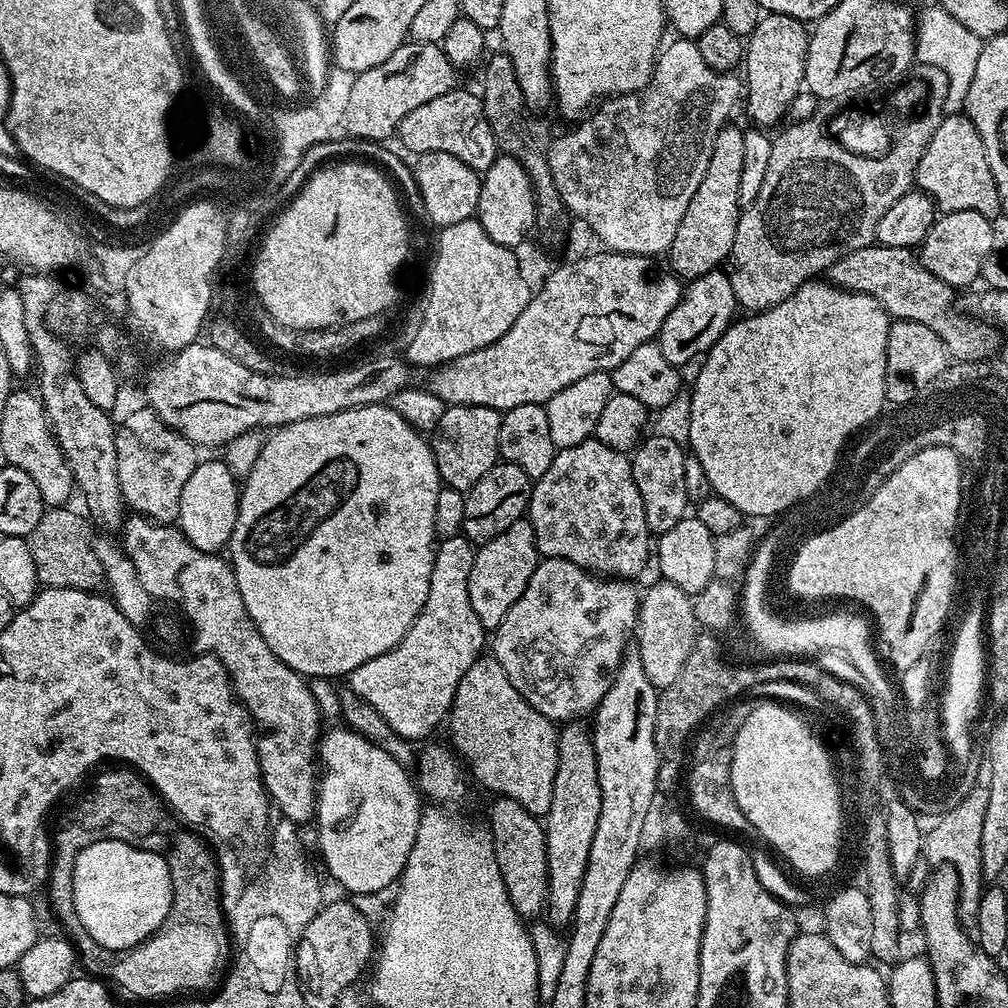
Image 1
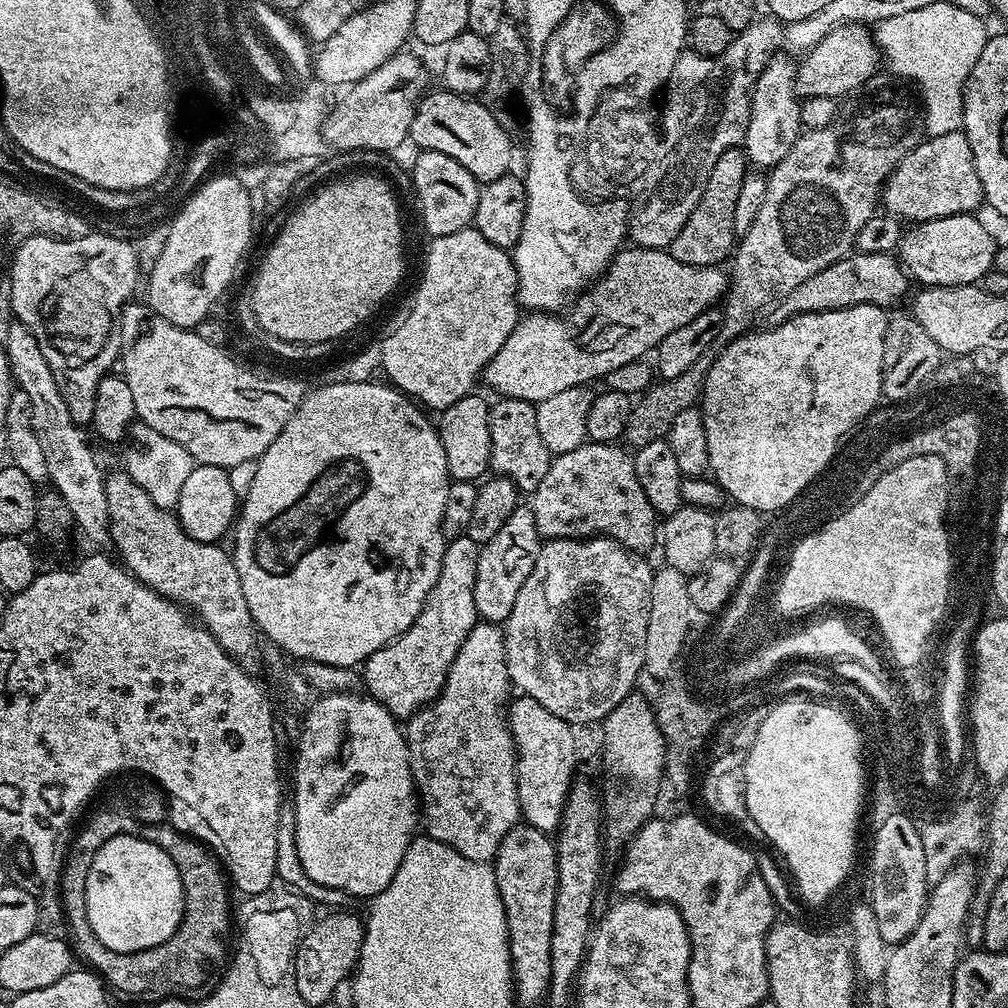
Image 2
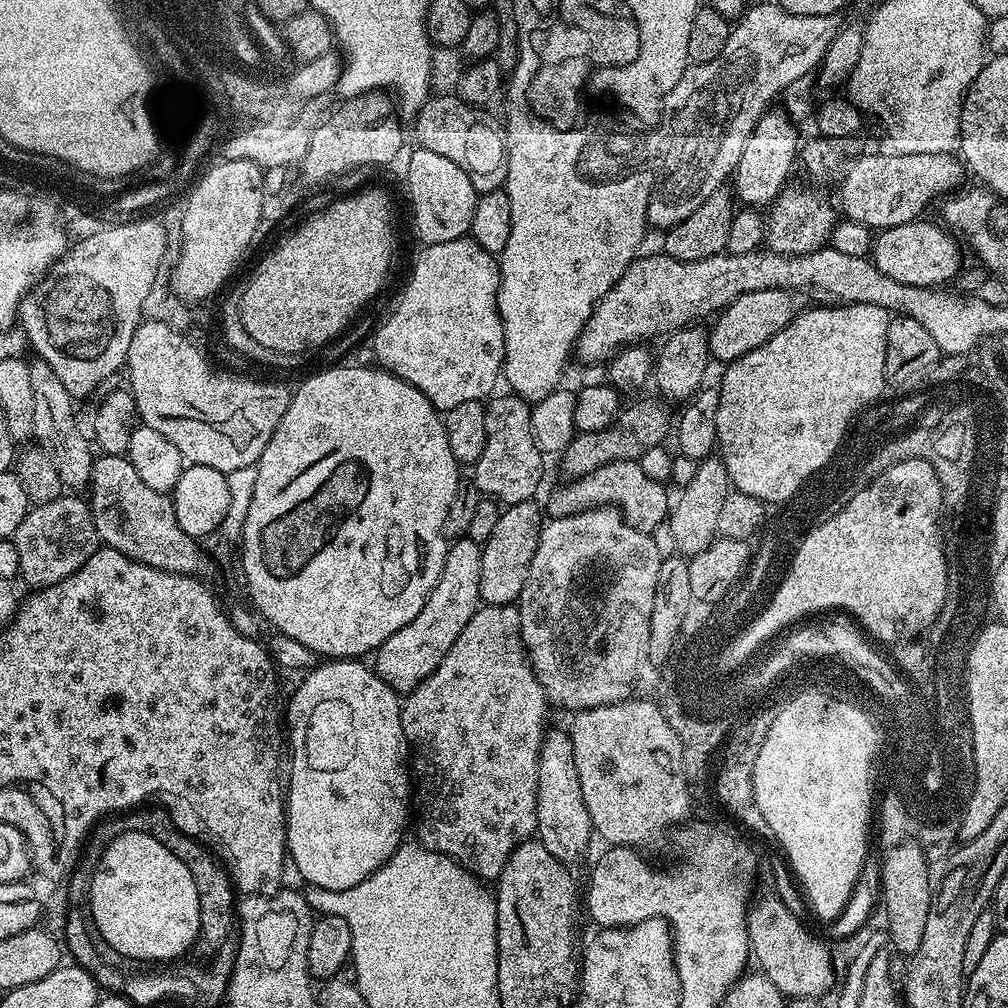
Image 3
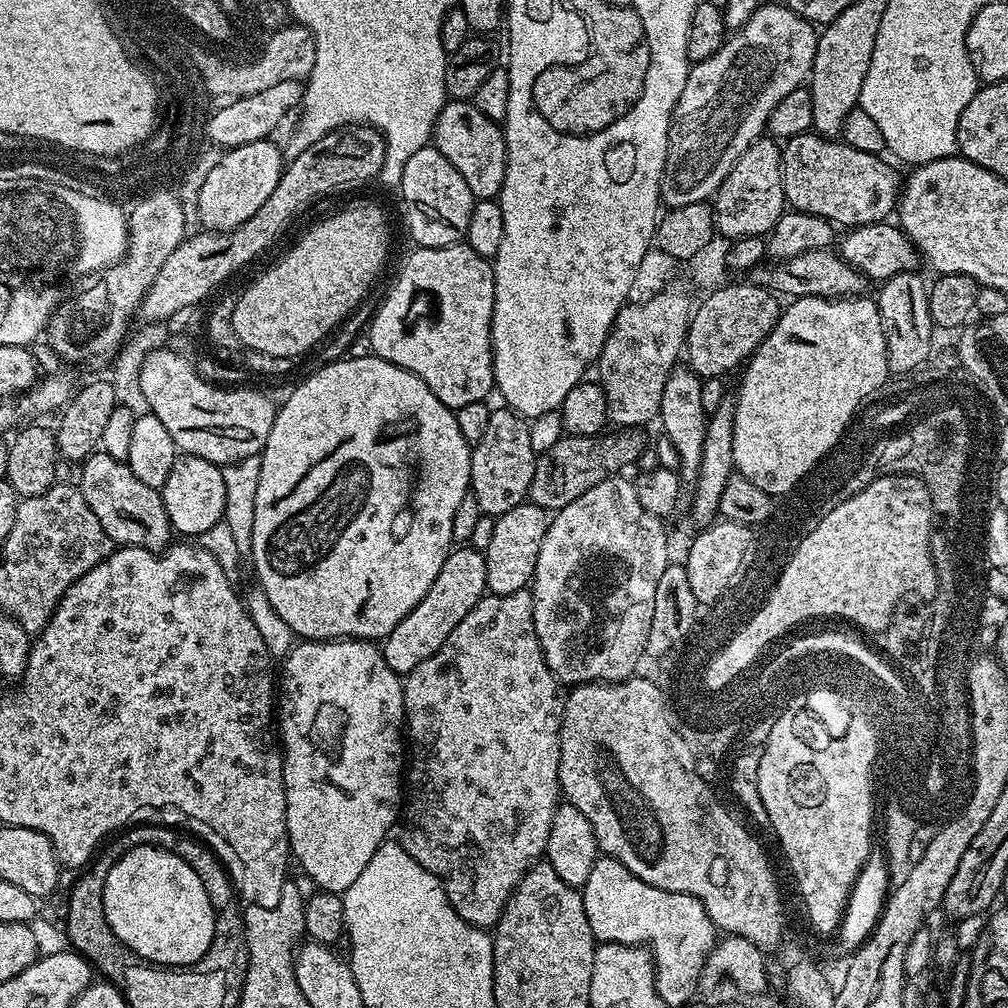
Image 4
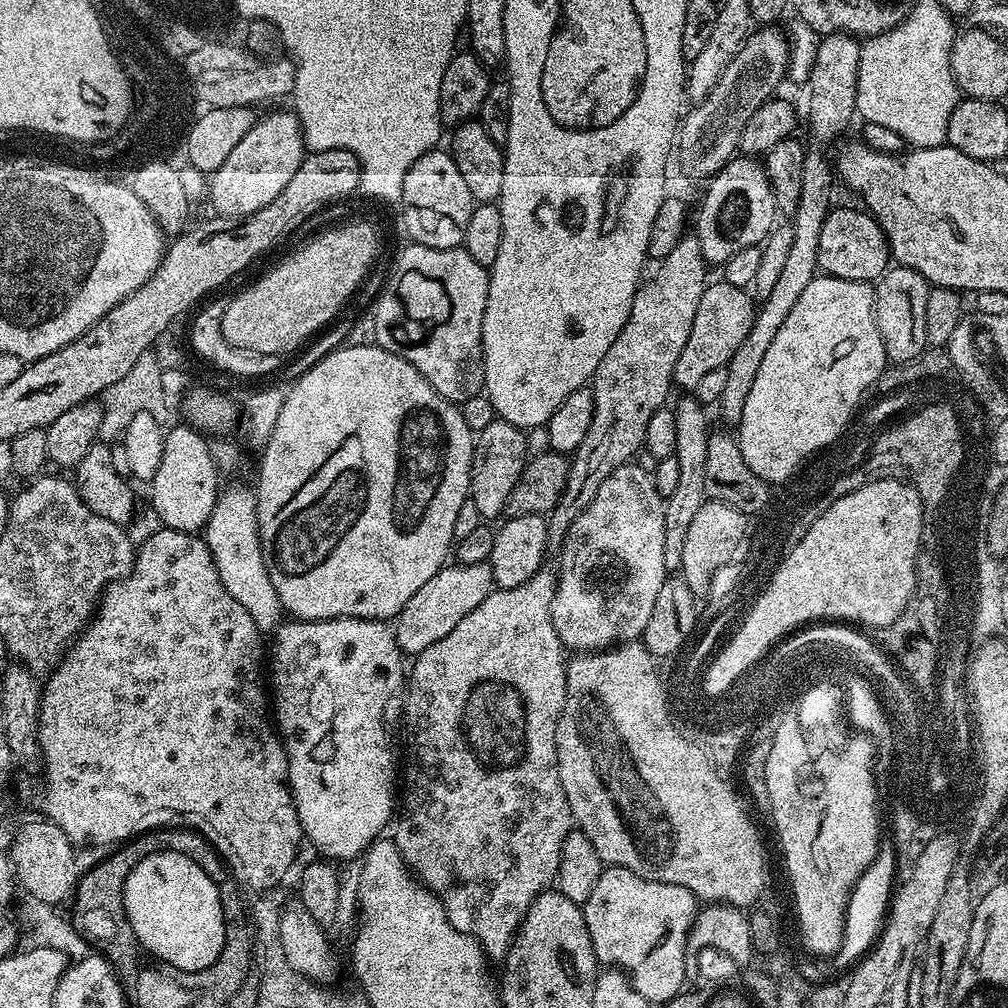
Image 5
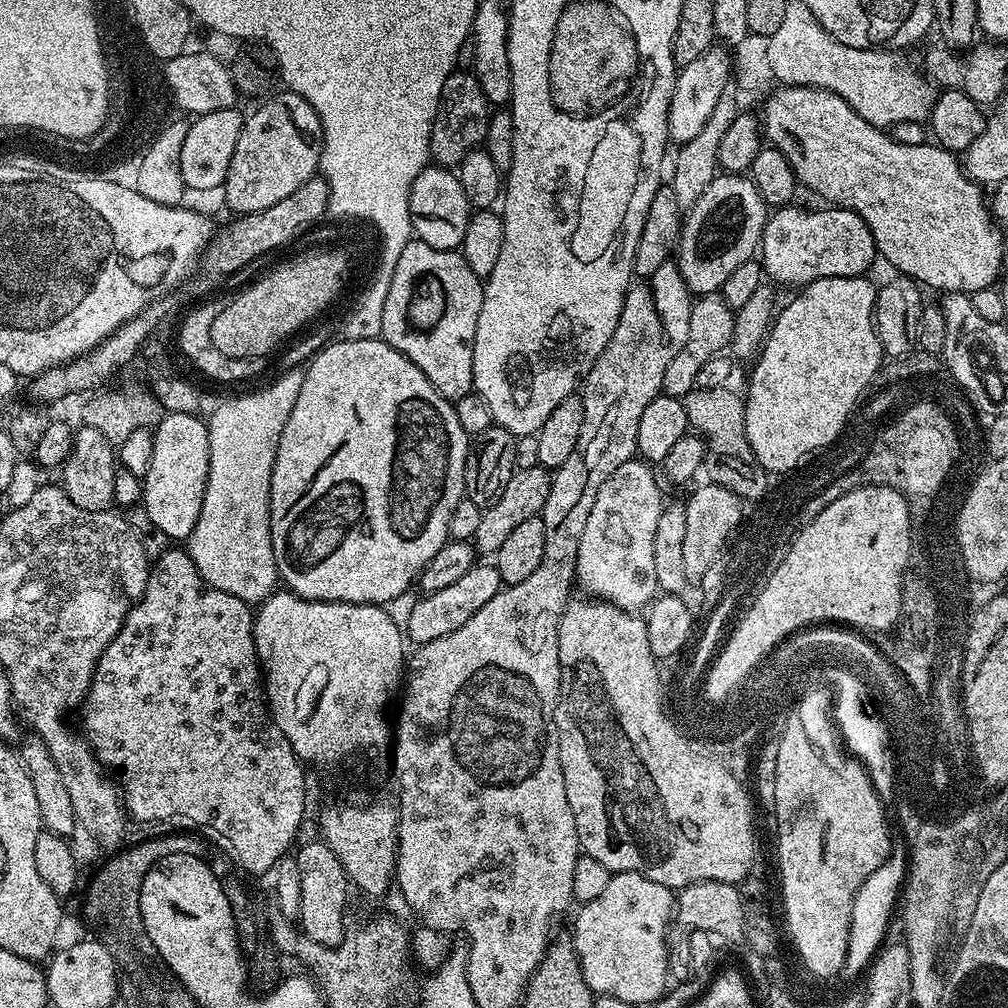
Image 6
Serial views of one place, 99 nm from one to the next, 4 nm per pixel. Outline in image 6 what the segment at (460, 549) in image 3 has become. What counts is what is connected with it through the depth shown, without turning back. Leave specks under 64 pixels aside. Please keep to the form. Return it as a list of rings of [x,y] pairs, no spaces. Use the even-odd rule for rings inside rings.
[[[477,562],[470,570],[466,570],[466,575],[458,578],[458,582],[453,582],[451,586],[446,586],[442,590],[421,595],[420,601],[408,612],[408,628],[406,624],[406,636],[409,641],[413,640],[413,645],[419,646],[426,642],[434,642],[434,638],[442,638],[442,634],[450,634],[450,630],[458,630],[466,618],[471,618],[498,594],[502,587],[502,581],[495,563]]]

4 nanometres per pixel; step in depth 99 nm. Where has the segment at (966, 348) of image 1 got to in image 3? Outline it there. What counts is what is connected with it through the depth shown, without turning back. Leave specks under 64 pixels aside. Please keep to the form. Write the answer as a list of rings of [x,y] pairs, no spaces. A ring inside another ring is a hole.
[[[767,288],[766,290],[754,290],[734,298],[728,306],[715,313],[711,321],[712,328],[707,329],[708,350],[713,361],[724,360],[731,362],[750,354],[750,350],[758,350],[778,330],[782,330],[787,324],[799,316],[809,307],[810,300],[803,291],[791,288]]]

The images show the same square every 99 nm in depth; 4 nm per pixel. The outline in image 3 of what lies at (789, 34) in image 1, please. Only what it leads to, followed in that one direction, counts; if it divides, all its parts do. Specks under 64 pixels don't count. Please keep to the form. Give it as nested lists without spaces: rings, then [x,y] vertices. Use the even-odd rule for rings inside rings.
[[[782,110],[765,112],[764,117],[754,126],[750,138],[746,138],[746,150],[742,150],[742,158],[738,158],[738,166],[730,177],[735,199],[741,205],[768,206],[780,197],[789,183],[788,175],[792,167],[795,164],[797,167],[798,153],[802,148],[802,139],[796,133],[796,128],[794,121]]]

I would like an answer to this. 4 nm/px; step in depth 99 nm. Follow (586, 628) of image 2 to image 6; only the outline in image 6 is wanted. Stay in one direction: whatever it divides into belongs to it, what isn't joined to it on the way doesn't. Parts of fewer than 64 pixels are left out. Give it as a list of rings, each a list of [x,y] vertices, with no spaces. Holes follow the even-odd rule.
[[[633,458],[602,482],[578,546],[575,583],[579,587],[581,584],[589,597],[633,614],[647,609],[658,595],[654,578],[654,533],[665,501],[660,500],[660,488],[651,471],[655,472],[645,461]]]

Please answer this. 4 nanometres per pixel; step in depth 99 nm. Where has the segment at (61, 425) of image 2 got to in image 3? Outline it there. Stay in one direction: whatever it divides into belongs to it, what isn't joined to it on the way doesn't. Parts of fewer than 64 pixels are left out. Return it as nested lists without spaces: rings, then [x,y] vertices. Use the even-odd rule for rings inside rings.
[[[36,358],[29,363],[29,368],[30,388],[33,391],[34,401],[33,439],[37,447],[43,449],[54,462],[55,470],[58,471],[59,478],[67,489],[80,490],[76,488],[82,487],[85,489],[91,483],[94,454],[89,439],[87,442],[81,430],[76,426],[74,398],[47,362]]]

